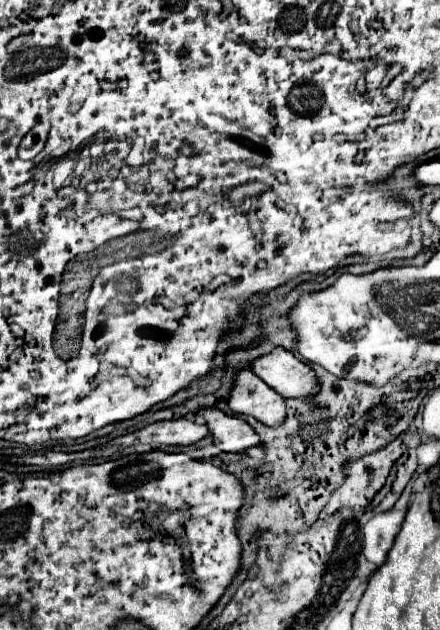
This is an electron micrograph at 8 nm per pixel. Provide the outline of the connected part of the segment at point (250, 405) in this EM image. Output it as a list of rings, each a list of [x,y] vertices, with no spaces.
[[[239,370],[227,398],[235,414],[249,414],[267,426],[279,426],[285,420],[285,400],[269,388],[251,370]]]

